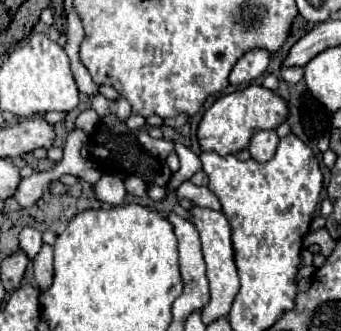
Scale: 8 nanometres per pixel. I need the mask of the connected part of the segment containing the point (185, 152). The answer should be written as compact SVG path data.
M173 142L175 144L175 152L179 154L179 160L181 160L181 168L177 174L173 174L171 182L169 182L169 192L173 192L181 182L185 182L187 178L191 178L197 170L201 170L201 160L199 156L189 150L187 146L183 146L181 142Z

